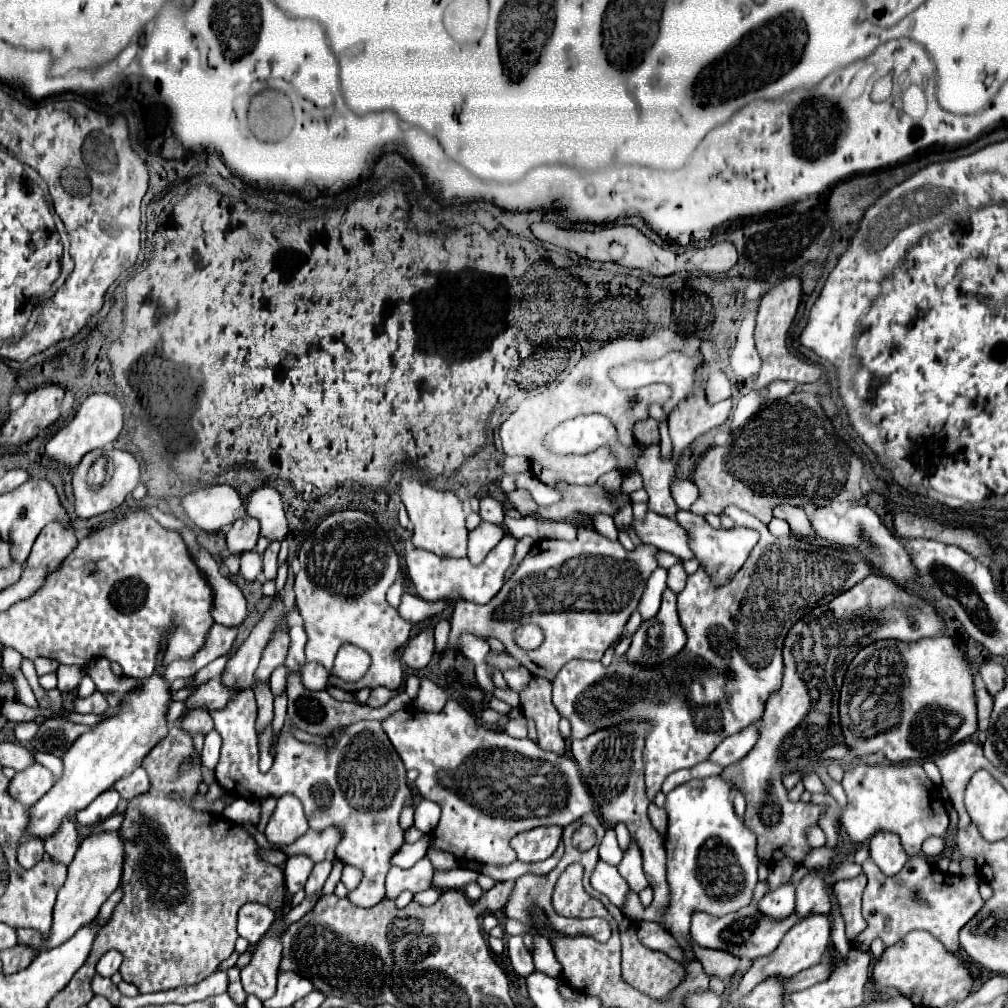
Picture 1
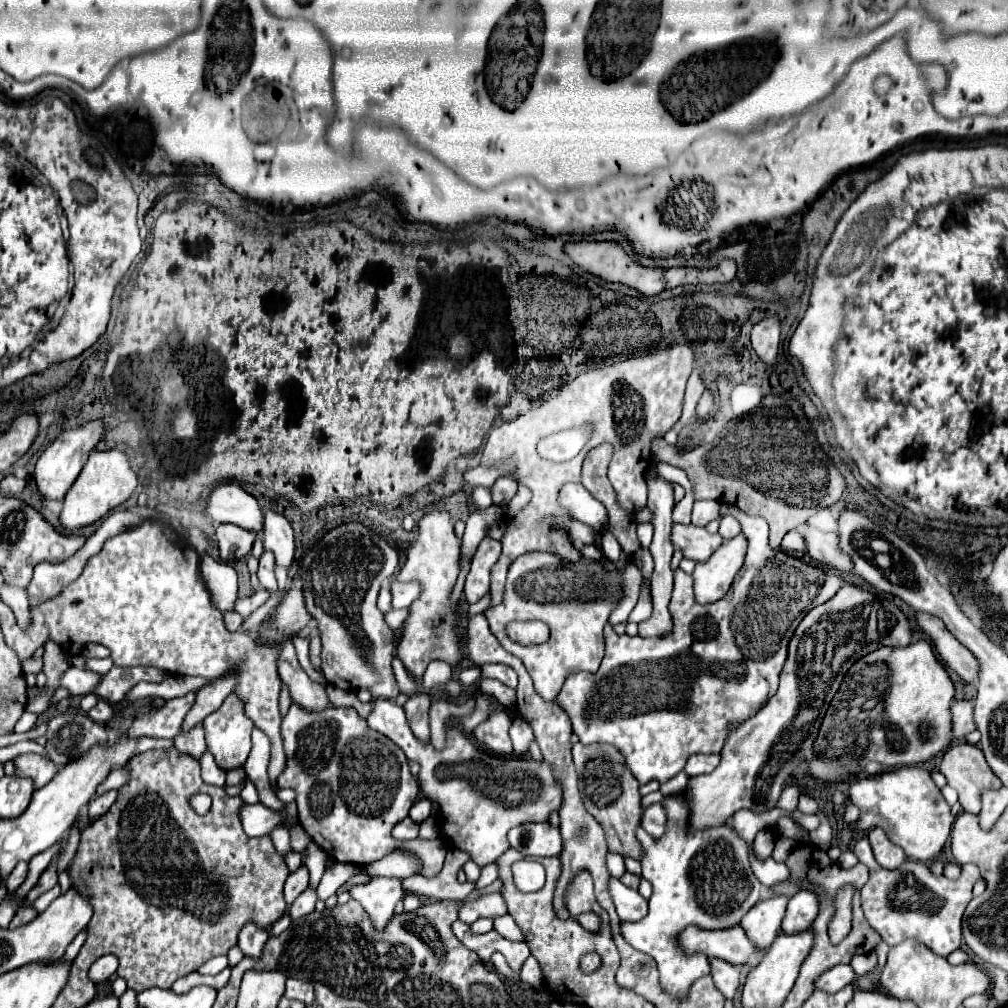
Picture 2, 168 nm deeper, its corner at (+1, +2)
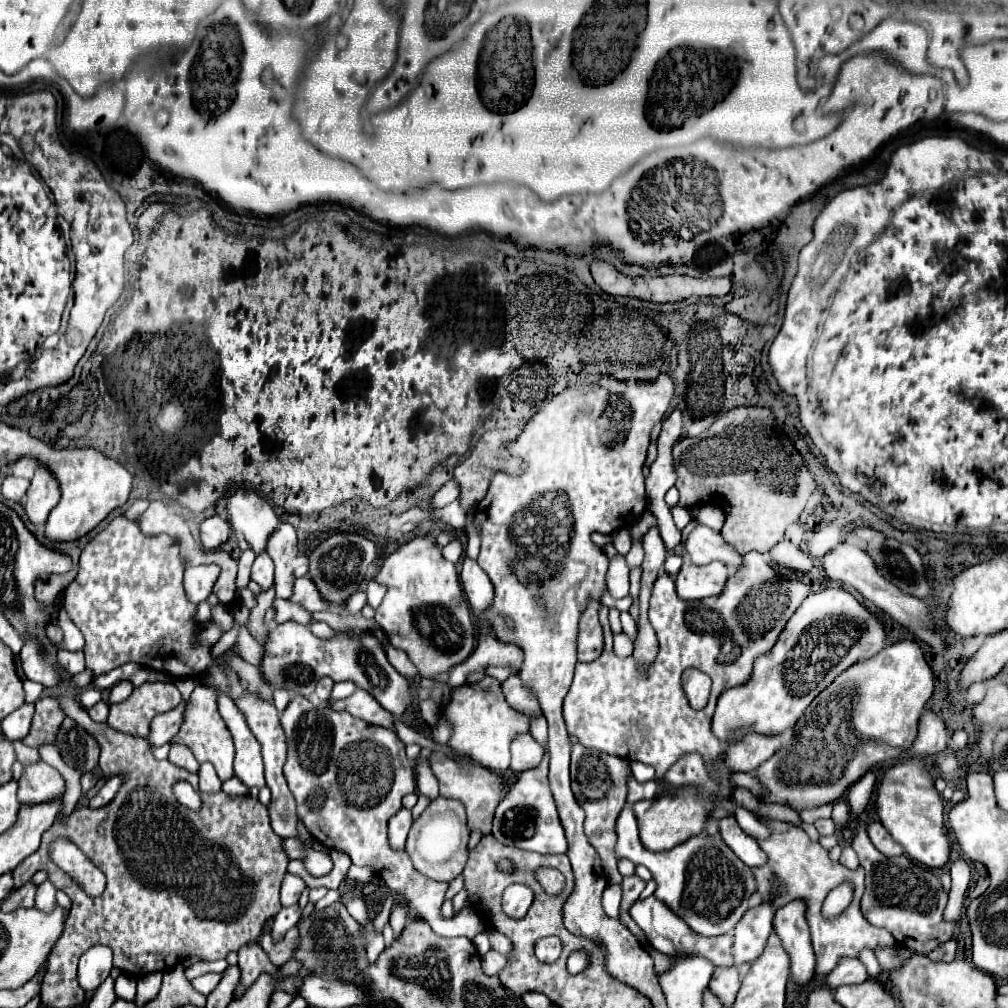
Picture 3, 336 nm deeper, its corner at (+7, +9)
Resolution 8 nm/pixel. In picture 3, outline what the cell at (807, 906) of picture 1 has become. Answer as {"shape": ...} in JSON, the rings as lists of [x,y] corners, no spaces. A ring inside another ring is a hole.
{"shape":[[[797,899],[777,909],[773,927],[775,927],[775,933],[779,931],[783,949],[789,955],[791,975],[795,983],[801,987],[809,985],[815,975],[815,955],[813,955],[813,947],[809,939],[809,927],[805,921],[803,901]]]}

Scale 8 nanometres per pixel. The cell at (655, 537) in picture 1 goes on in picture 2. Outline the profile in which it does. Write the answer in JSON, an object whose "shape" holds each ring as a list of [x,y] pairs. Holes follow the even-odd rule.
{"shape":[[[673,524],[671,542],[683,552],[685,558],[703,562],[721,546],[723,538],[719,534],[709,534],[705,528],[693,524]]]}

